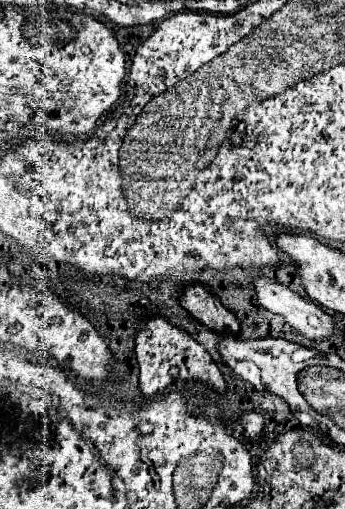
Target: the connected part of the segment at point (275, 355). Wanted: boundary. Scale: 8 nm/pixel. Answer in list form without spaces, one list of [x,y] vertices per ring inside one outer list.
[[[230,336],[226,340],[222,340],[220,344],[220,354],[224,358],[224,362],[238,374],[242,376],[246,382],[250,382],[256,390],[266,390],[266,392],[272,392],[280,398],[284,398],[294,416],[300,420],[302,426],[308,426],[308,428],[314,428],[314,430],[320,430],[322,422],[324,422],[324,416],[320,416],[316,410],[310,408],[310,404],[304,400],[304,396],[300,394],[298,386],[296,386],[296,378],[298,378],[298,372],[306,368],[306,362],[292,362],[292,352],[298,350],[298,344],[294,342],[286,342],[282,338],[274,340],[274,338],[264,338],[264,340],[240,340],[236,336]]]

